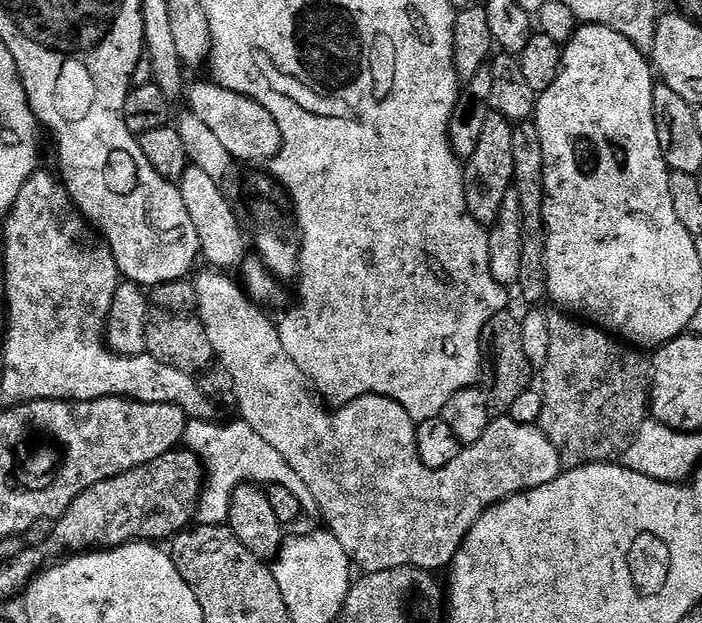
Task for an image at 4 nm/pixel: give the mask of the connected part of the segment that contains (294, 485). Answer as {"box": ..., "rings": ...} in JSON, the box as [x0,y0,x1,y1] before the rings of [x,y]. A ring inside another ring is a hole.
{"box":[183,420,321,524],"rings":[[[189,420],[184,429],[183,443],[188,451],[199,456],[205,469],[204,491],[200,494],[200,507],[196,510],[196,520],[202,524],[224,524],[230,510],[230,498],[239,484],[281,484],[298,498],[301,513],[312,520],[321,519],[320,507],[310,486],[290,467],[290,462],[270,446],[249,424],[220,424],[210,420]]]}

